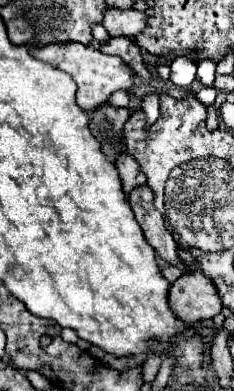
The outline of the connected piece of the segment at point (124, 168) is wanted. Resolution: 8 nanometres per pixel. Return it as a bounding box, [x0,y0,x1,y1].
[115,154,145,194]

